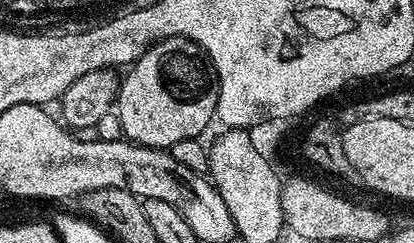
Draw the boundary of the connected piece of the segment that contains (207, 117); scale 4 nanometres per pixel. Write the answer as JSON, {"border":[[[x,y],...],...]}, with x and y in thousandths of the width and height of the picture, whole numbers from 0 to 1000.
{"border":[[[408,148],[370,181],[353,218],[312,267],[285,354],[280,457],[302,572],[348,605],[408,617],[425,584],[481,572],[488,539],[522,494],[527,453],[527,321],[488,198],[442,148]]]}

